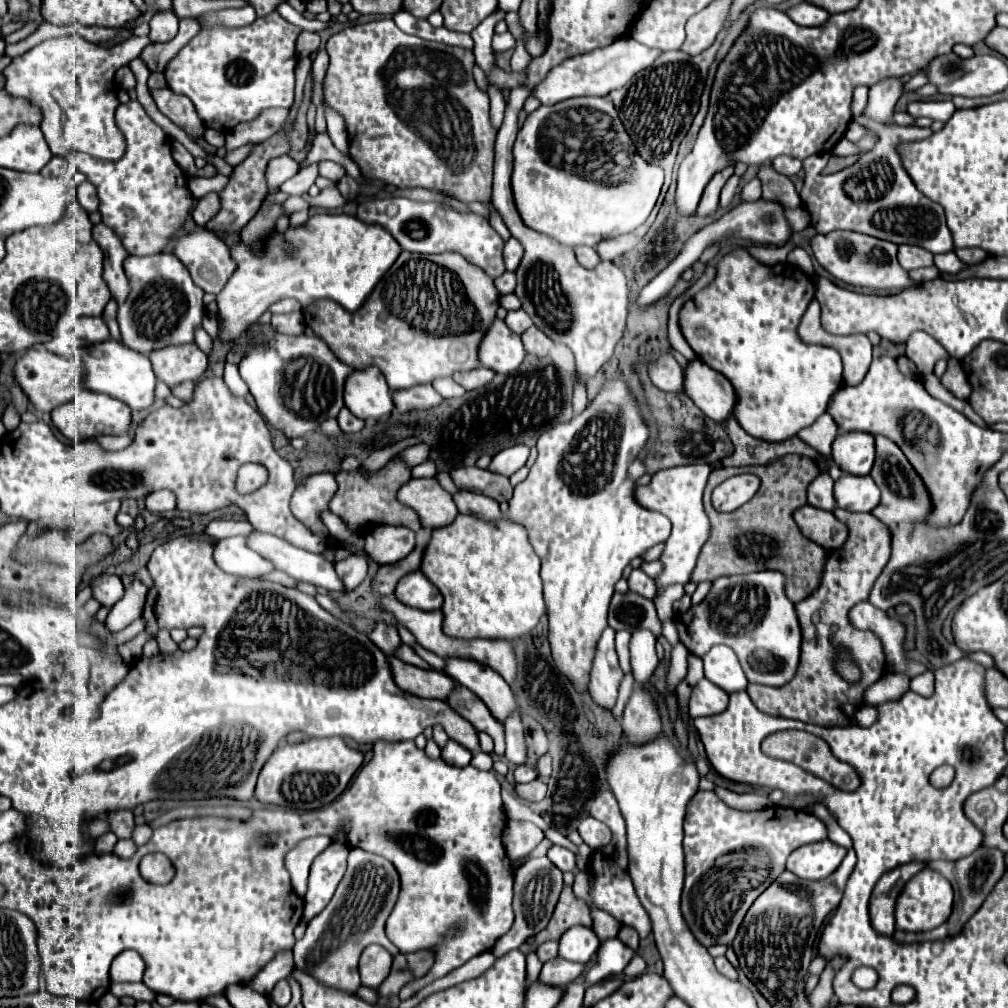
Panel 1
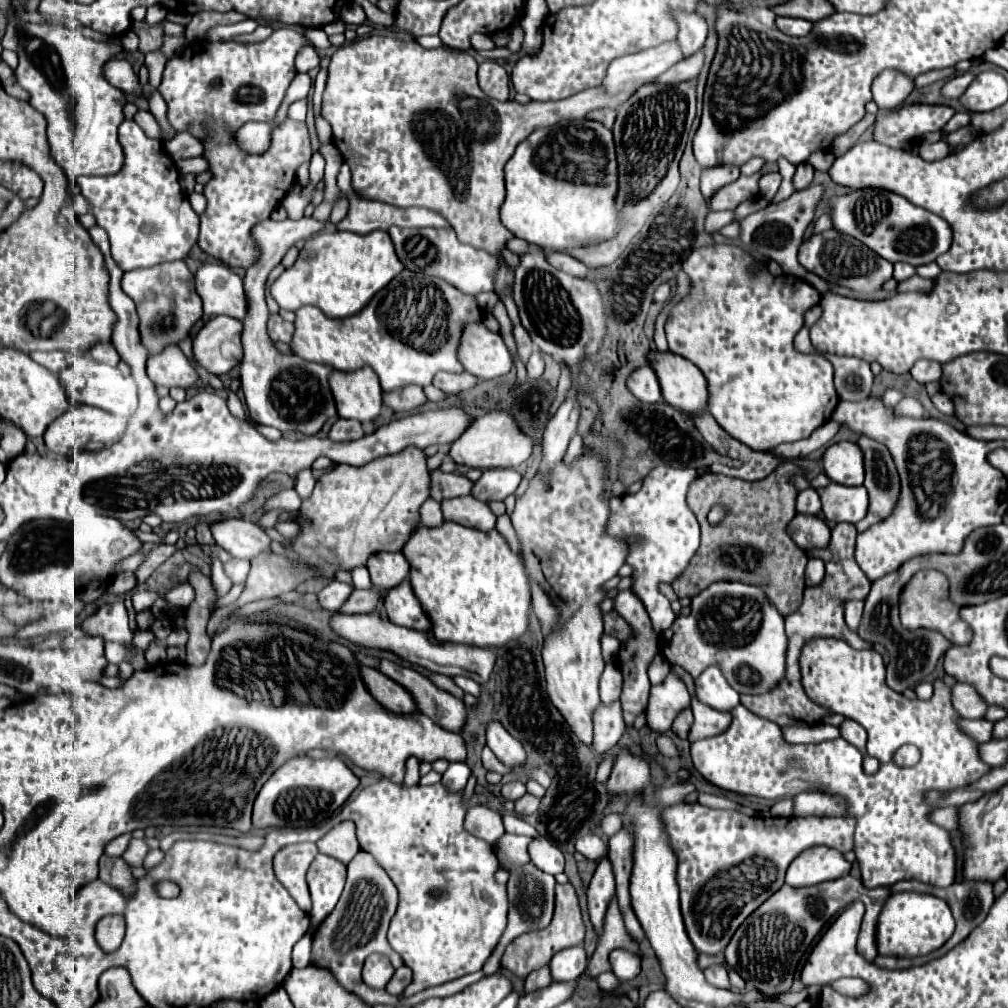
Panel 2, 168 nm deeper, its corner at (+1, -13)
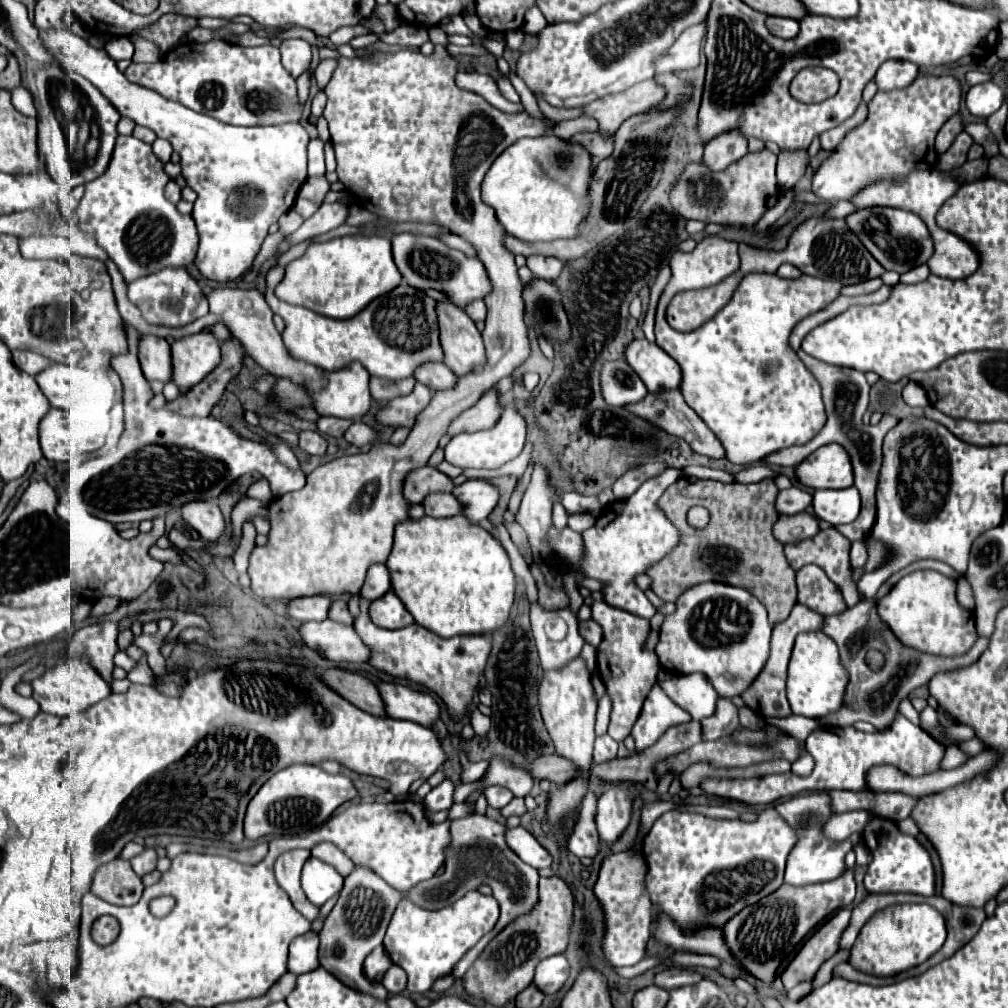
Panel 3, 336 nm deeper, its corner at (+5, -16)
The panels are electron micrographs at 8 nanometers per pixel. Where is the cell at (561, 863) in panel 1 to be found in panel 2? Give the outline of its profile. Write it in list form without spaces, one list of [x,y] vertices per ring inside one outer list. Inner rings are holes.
[[[545,837],[531,841],[529,855],[531,855],[531,863],[537,865],[541,871],[549,875],[563,873],[563,867],[565,867],[563,853],[553,843],[549,843]]]

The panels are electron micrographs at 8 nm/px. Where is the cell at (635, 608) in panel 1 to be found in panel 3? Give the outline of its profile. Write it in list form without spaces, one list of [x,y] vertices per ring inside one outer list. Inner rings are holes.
[[[587,620],[587,622],[579,622],[579,632],[583,636],[583,640],[591,646],[599,646],[601,642],[601,628],[597,628],[597,624],[593,620]]]

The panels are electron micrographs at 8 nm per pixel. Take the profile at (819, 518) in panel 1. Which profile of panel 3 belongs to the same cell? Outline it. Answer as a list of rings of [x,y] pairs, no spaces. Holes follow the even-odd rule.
[[[799,512],[793,516],[787,514],[779,514],[775,526],[773,526],[773,536],[787,544],[787,542],[799,542],[799,540],[807,540],[811,536],[815,536],[819,530],[817,518],[807,514],[807,512]]]

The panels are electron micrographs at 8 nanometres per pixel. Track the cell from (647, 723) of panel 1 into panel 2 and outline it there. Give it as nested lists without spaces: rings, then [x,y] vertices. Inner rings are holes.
[[[621,749],[615,757],[615,765],[607,781],[609,793],[637,793],[637,789],[645,789],[649,781],[649,763],[643,757],[633,755],[629,749]]]

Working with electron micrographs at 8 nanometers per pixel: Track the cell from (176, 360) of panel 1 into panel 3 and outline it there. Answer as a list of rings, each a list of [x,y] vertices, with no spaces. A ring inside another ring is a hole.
[[[141,334],[139,338],[139,364],[147,380],[171,380],[171,348],[165,338]]]

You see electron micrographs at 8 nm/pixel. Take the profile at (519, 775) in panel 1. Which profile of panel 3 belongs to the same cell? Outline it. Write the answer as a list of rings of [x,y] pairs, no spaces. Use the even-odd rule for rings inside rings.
[[[487,786],[483,794],[485,794],[487,804],[489,804],[491,808],[503,808],[503,806],[509,804],[511,798],[513,798],[513,794],[511,794],[509,790],[501,788],[501,786]]]

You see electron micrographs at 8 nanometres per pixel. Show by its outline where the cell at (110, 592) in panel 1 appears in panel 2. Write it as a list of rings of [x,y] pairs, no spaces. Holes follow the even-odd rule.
[[[121,601],[117,603],[105,603],[101,605],[91,617],[87,617],[81,627],[89,635],[99,635],[105,641],[117,641],[127,647],[129,651],[129,663],[135,667],[135,671],[141,671],[147,667],[145,655],[137,653],[137,647],[133,645],[133,631],[127,625],[127,609]]]

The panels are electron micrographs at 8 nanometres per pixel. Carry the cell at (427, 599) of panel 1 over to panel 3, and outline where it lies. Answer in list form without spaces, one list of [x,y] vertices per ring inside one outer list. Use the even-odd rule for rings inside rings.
[[[387,592],[379,600],[373,600],[369,606],[369,616],[373,624],[377,624],[379,628],[389,628],[389,630],[405,628],[415,622],[413,616],[403,606],[403,602],[393,592]]]

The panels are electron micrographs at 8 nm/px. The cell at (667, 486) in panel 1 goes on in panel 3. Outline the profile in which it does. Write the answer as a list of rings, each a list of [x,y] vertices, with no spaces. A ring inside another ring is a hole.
[[[669,468],[661,476],[647,480],[627,500],[619,500],[607,506],[603,514],[597,518],[597,522],[589,530],[581,532],[583,558],[579,560],[579,572],[585,574],[587,578],[603,582],[601,594],[607,604],[637,614],[641,618],[653,618],[655,606],[647,600],[643,590],[637,588],[633,576],[643,574],[647,566],[655,564],[655,560],[661,560],[679,540],[677,528],[673,528],[667,516],[657,508],[659,496],[665,492],[665,488],[677,482],[679,476],[683,476],[681,470]]]

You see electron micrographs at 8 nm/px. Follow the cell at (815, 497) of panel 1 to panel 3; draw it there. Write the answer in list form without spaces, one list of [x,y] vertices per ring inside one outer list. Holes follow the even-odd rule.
[[[795,486],[787,488],[787,490],[779,490],[777,500],[775,500],[775,508],[779,514],[803,512],[809,504],[811,504],[811,494],[801,488],[795,488]]]

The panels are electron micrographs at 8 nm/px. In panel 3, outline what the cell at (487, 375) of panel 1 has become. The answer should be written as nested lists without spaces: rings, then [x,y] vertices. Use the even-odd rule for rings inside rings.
[[[429,362],[429,364],[421,364],[413,378],[433,390],[445,390],[445,388],[453,388],[453,384],[457,382],[457,376],[443,364],[443,362]]]

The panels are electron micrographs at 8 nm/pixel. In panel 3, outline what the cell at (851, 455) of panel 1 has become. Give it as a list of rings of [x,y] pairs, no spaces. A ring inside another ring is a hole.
[[[827,444],[815,450],[795,468],[795,476],[803,486],[813,490],[853,486],[851,460],[839,444]]]

